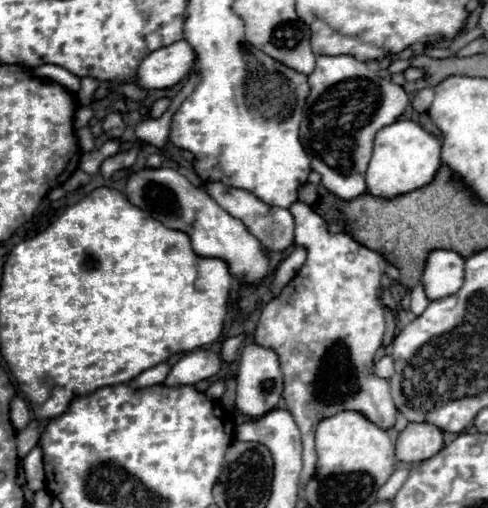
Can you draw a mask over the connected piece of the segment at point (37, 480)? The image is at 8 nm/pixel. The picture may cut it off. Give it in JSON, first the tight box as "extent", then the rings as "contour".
{"extent":[22,446,44,492],"contour":[[[36,446],[36,448],[32,448],[28,452],[28,456],[22,460],[22,468],[24,468],[24,474],[26,474],[28,488],[32,492],[44,490],[44,464],[42,464],[42,450],[40,450],[40,446]]]}

